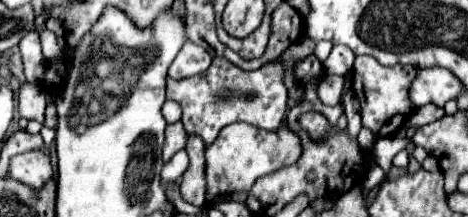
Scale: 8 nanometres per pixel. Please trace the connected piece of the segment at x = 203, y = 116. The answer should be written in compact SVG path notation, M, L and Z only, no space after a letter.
M214 57L206 73L198 73L194 77L184 79L184 81L176 81L176 79L168 77L166 79L166 97L180 103L184 129L188 133L198 133L204 139L204 143L210 145L218 137L218 133L224 125L230 125L230 123L236 123L236 121L244 121L244 123L256 125L256 127L266 129L266 131L278 131L282 127L282 119L286 115L288 91L282 83L282 67L280 67L278 61L268 63L260 69L256 69L256 71L242 71L236 65L232 65L228 59Z

